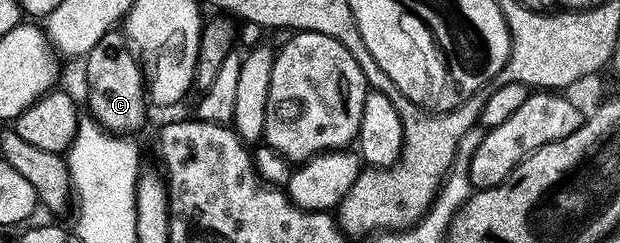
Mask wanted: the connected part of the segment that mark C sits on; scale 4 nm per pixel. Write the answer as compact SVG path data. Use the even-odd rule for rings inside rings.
M120 31L103 34L95 46L83 57L85 64L85 100L89 103L88 115L97 124L113 135L133 136L145 124L145 106L147 107L145 79L141 73L136 55L131 51L130 43Z

